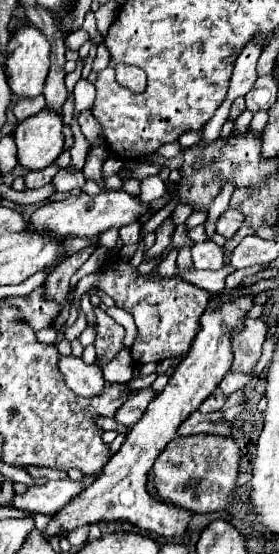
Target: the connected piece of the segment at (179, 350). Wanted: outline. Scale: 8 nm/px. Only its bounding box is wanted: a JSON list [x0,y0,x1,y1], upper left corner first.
[96,263,210,365]

